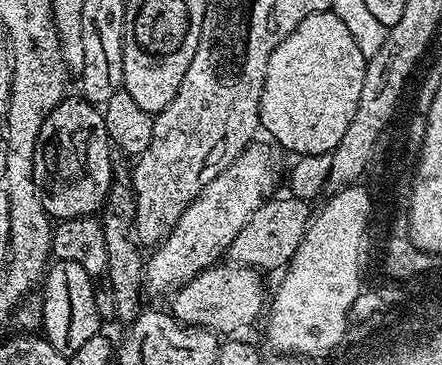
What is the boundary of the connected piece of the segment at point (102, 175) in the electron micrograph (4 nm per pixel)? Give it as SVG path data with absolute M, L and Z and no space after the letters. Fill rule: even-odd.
M68 95L49 113L49 119L41 123L41 135L35 148L33 167L34 185L48 217L68 221L74 217L89 217L98 214L107 199L113 184L111 177L111 153L113 146L107 137L107 128L102 112L82 96Z

